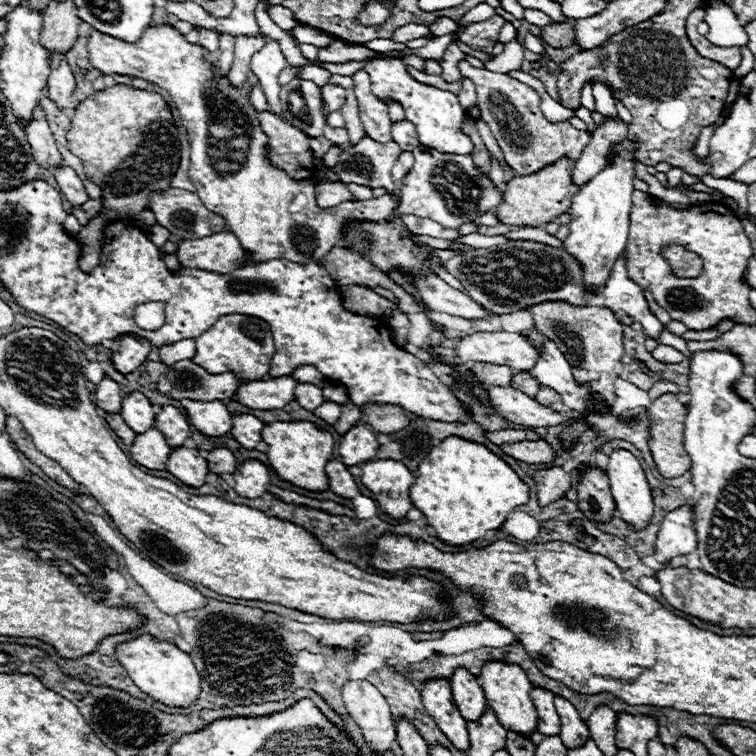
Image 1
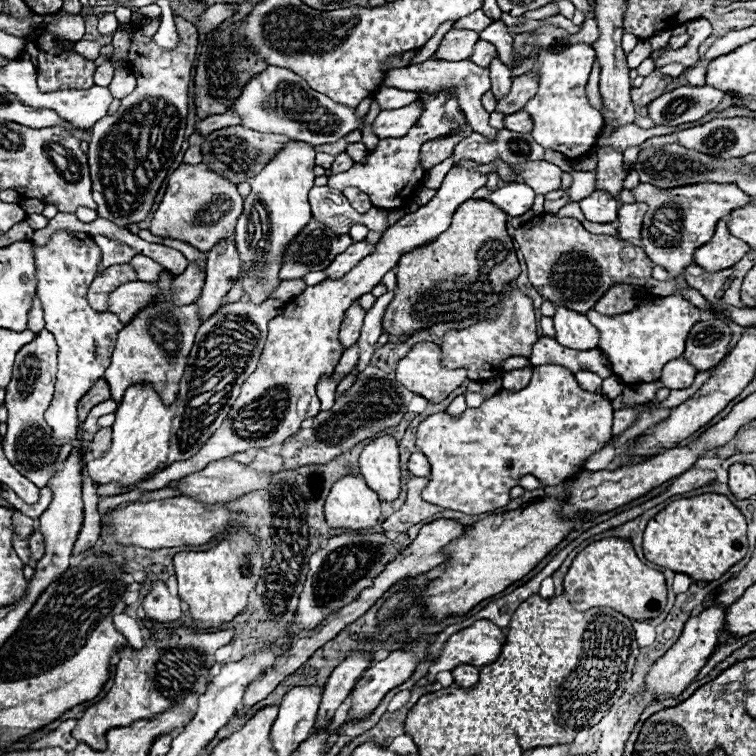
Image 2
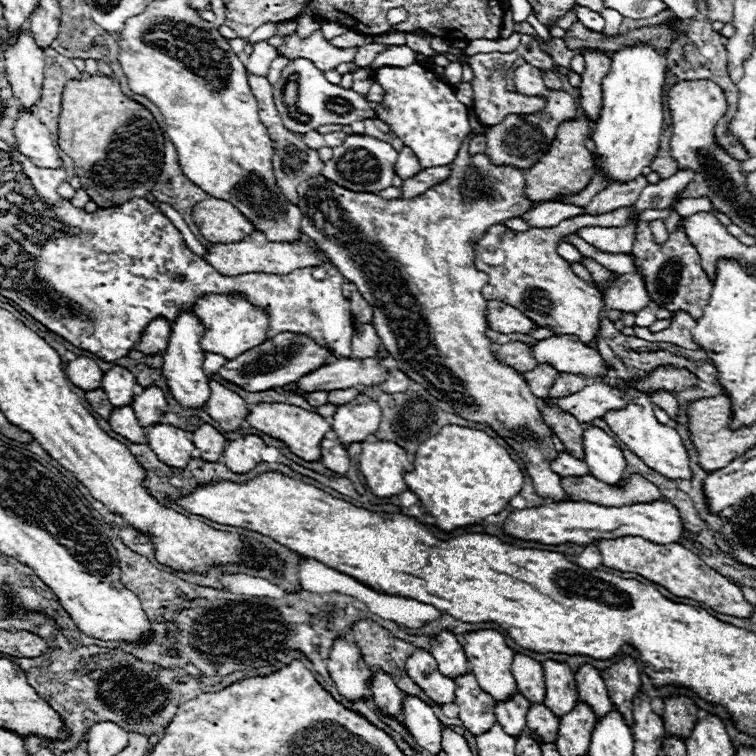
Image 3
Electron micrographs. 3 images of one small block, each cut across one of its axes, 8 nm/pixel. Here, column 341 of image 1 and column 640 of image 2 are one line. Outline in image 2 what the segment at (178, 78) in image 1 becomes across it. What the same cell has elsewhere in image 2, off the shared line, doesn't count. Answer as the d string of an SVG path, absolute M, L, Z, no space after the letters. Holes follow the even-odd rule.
M622 204L618 208L618 236L620 240L628 240L632 244L640 242L642 232L642 216L648 210L646 204Z

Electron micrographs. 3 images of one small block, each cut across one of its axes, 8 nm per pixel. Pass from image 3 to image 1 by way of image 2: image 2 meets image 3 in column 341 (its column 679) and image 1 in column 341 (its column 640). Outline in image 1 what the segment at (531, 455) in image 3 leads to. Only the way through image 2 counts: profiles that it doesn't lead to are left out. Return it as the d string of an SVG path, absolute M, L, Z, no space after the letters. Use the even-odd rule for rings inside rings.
M314 182L314 188L316 188L316 200L320 208L330 208L344 200L348 202L358 200L342 182L318 182L318 184Z

